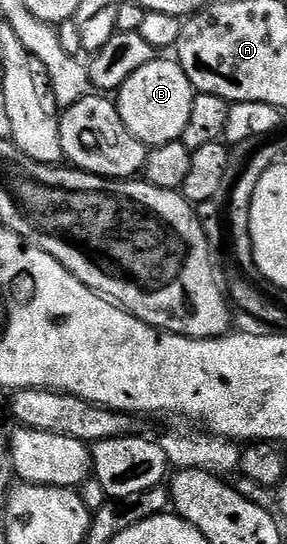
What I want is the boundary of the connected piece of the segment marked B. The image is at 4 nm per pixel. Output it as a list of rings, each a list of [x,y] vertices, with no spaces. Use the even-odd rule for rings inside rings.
[[[157,58],[126,78],[120,91],[115,93],[114,103],[122,122],[126,122],[126,130],[153,149],[183,137],[195,97],[196,92],[190,78],[186,78],[184,67],[175,59]]]

